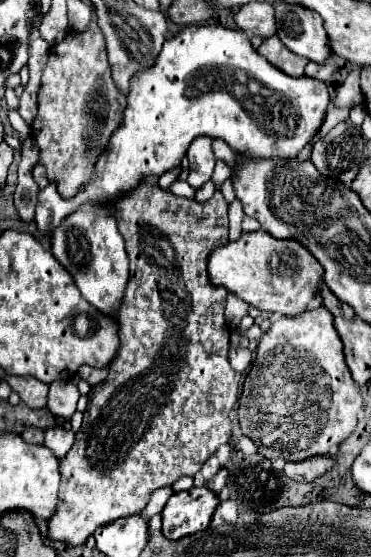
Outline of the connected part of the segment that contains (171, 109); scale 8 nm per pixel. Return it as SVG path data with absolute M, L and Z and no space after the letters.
M189 25L185 27L183 31L179 31L175 37L167 39L163 43L163 49L159 53L159 59L155 61L155 67L151 67L151 71L143 71L143 75L139 75L139 79L135 79L135 83L131 85L131 91L129 91L129 97L127 97L127 109L125 109L125 121L123 125L119 127L119 131L115 131L115 135L111 137L111 143L107 145L107 153L103 153L99 157L99 163L95 167L95 175L91 179L91 183L87 183L87 189L83 193L79 193L75 199L63 199L55 187L47 185L43 191L39 191L37 195L37 209L35 209L35 225L39 231L43 233L53 233L61 221L65 217L69 217L71 213L75 213L81 205L85 203L113 203L119 195L123 195L123 191L133 191L143 179L147 177L161 177L165 171L173 169L173 167L179 167L181 165L181 159L185 157L191 141L199 135L207 135L207 137L219 137L223 139L233 151L237 153L251 153L253 157L283 157L283 159L293 159L299 155L299 151L313 139L313 135L319 131L321 123L323 123L323 117L325 117L325 111L327 111L327 105L329 105L329 87L317 79L311 79L311 77L289 77L289 75L283 75L277 71L277 67L271 67L249 43L249 37L241 31L241 29L225 29L225 27L219 27L219 25Z

